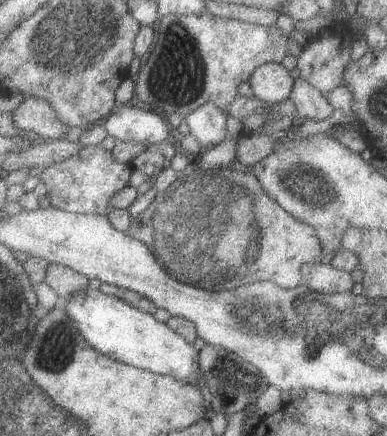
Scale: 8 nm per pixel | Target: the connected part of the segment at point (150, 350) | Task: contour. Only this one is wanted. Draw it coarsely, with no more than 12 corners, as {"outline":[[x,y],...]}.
{"outline":[[91,287],[64,302],[95,350],[197,385],[201,351]]}

